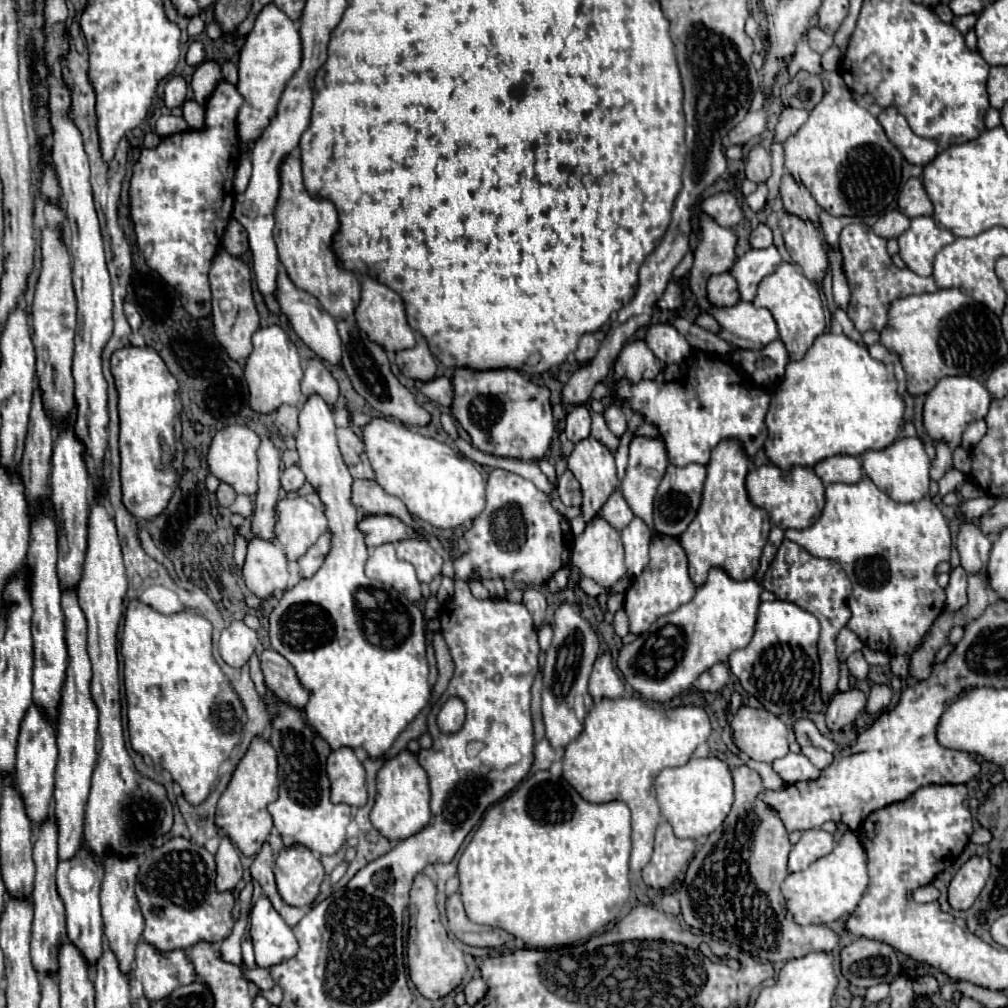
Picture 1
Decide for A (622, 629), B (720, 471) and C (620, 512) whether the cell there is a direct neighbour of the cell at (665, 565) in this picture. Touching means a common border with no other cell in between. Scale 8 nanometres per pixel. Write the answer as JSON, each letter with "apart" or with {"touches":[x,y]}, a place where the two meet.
{"A":{"touches":[628,618]},"B":{"touches":[687,563]},"C":"apart"}

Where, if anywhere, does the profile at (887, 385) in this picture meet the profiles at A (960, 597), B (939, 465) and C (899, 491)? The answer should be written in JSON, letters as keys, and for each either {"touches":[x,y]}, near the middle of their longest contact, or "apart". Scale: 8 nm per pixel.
{"A":"apart","B":"apart","C":{"touches":[878,449]}}

